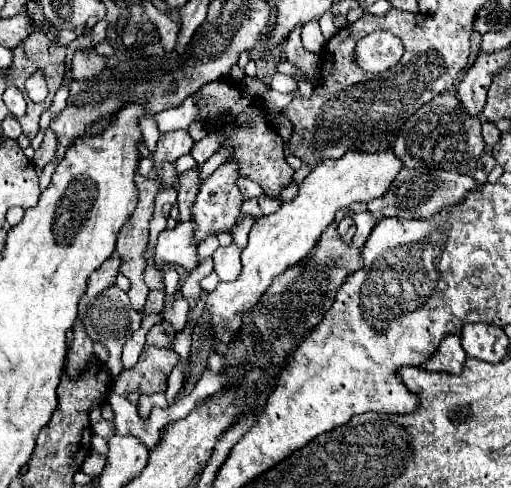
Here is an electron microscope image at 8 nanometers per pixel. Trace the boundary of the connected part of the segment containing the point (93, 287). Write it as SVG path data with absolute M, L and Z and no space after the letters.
M114 252L112 258L108 258L108 260L88 278L88 290L86 290L86 294L82 296L82 300L80 300L80 316L86 312L86 304L88 304L98 292L114 286L120 266L122 266L122 258L120 258L118 252Z

